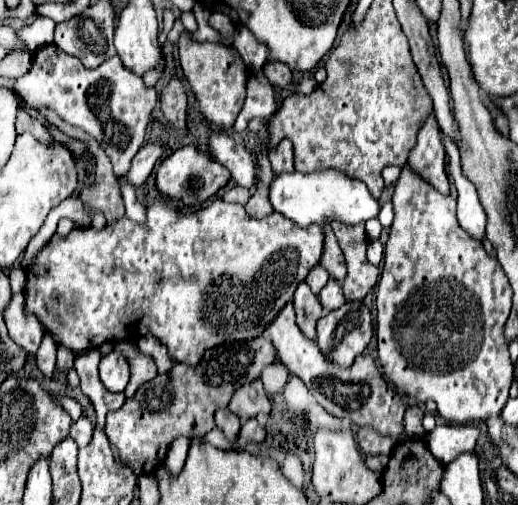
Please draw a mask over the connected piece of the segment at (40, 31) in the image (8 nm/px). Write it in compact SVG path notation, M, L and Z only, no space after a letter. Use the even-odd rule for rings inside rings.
M38 16L32 24L22 28L18 36L26 42L26 46L34 52L46 44L52 44L52 32L54 32L54 20L46 16Z

